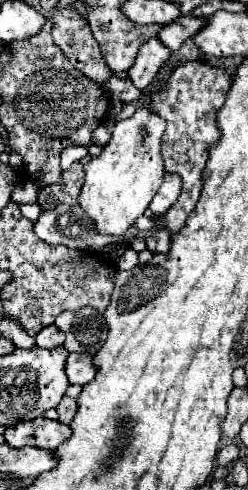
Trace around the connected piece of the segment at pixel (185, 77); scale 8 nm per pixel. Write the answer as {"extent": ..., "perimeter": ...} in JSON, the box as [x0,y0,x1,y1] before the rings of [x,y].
{"extent":[149,62,231,234],"perimeter":[[[187,62],[173,72],[165,88],[151,94],[151,106],[149,106],[151,110],[153,110],[153,102],[167,102],[161,108],[161,118],[167,120],[167,130],[161,138],[161,156],[165,160],[165,170],[177,172],[183,180],[183,190],[181,190],[177,204],[173,204],[163,218],[171,234],[183,228],[187,216],[193,212],[199,200],[201,172],[209,158],[207,148],[219,140],[219,130],[215,126],[215,114],[223,106],[229,94],[229,88],[231,88],[231,78],[223,68],[215,68],[205,62]]]}

